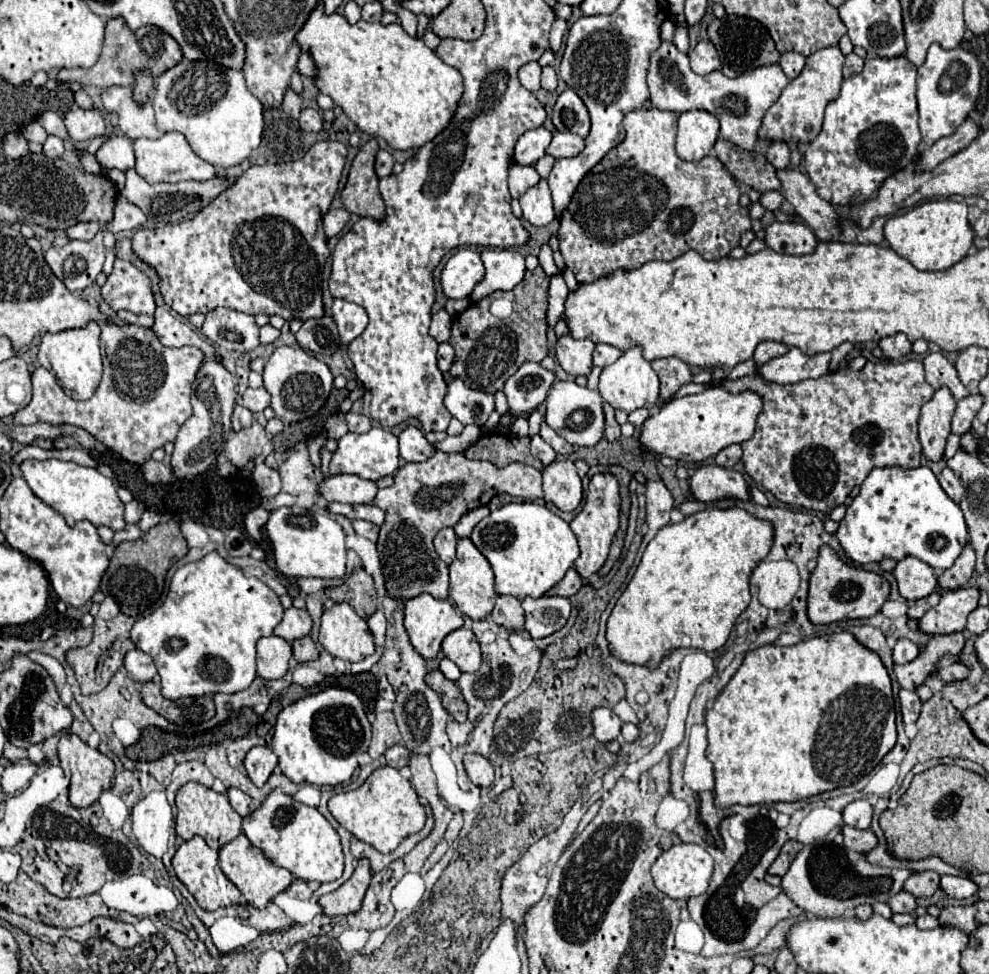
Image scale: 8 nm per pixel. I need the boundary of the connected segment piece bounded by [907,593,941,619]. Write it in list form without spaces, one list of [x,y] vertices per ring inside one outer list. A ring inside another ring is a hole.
[[[931,593],[931,595],[923,597],[923,599],[917,599],[915,603],[911,603],[907,615],[909,615],[911,619],[921,619],[921,617],[931,609],[931,607],[935,607],[935,605],[939,603],[939,599],[941,599],[939,593]]]

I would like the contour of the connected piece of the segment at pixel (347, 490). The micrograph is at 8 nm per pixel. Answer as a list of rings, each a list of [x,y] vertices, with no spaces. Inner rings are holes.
[[[331,475],[329,479],[319,483],[323,503],[341,501],[351,505],[371,505],[375,501],[375,493],[379,491],[377,483],[355,477],[355,475]]]

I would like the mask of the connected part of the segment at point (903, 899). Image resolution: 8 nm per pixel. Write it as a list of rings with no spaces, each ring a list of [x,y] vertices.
[[[899,891],[895,897],[889,899],[889,907],[893,913],[913,913],[917,903],[915,903],[915,897],[907,891]]]

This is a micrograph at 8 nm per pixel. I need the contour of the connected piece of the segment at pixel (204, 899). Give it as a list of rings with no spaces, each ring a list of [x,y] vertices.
[[[199,835],[181,843],[177,853],[173,855],[173,869],[175,869],[175,875],[179,877],[179,881],[191,891],[191,895],[197,899],[199,907],[203,907],[205,911],[215,911],[219,907],[229,907],[229,905],[239,903],[239,899],[241,899],[241,891],[221,871],[219,861],[217,861],[217,851],[211,849],[203,841],[203,837],[199,837]]]

